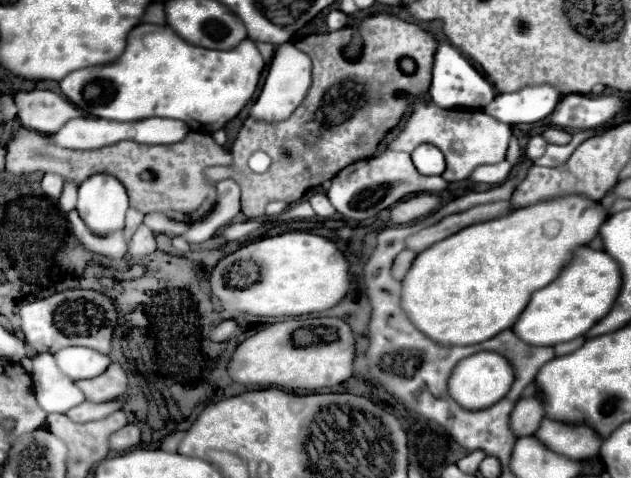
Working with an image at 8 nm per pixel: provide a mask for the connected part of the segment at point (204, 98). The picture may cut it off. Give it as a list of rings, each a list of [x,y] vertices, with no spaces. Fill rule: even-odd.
[[[141,23],[127,35],[125,53],[107,65],[85,67],[69,73],[59,85],[63,95],[81,111],[107,121],[139,121],[147,117],[179,119],[195,131],[213,133],[253,97],[265,61],[251,39],[237,49],[211,51],[193,47],[167,25]]]

